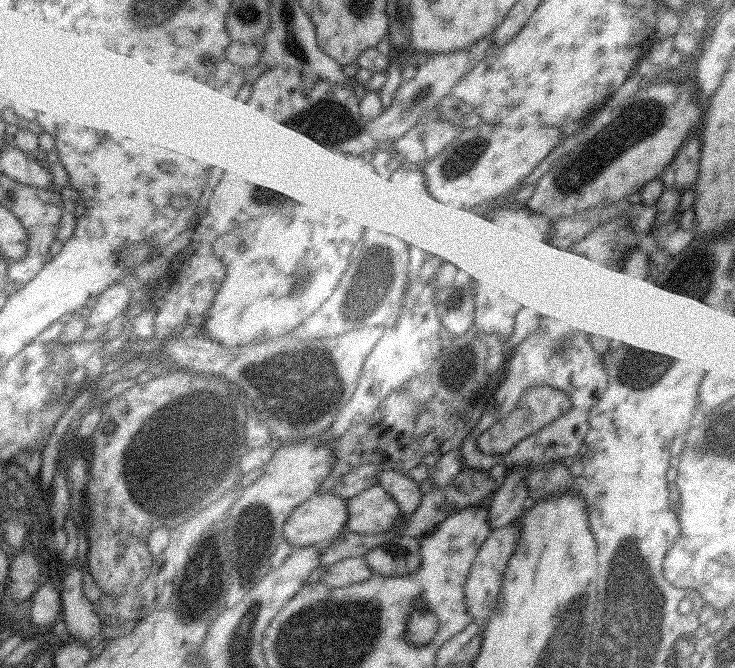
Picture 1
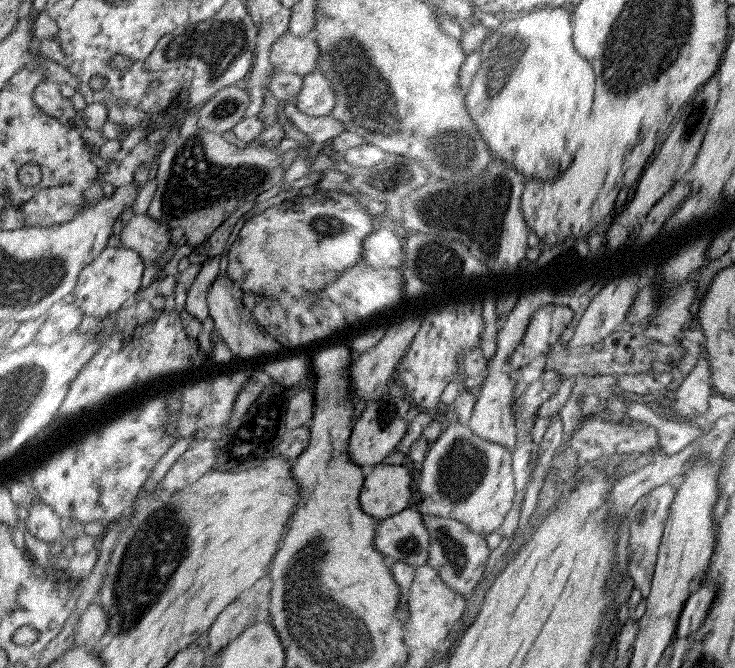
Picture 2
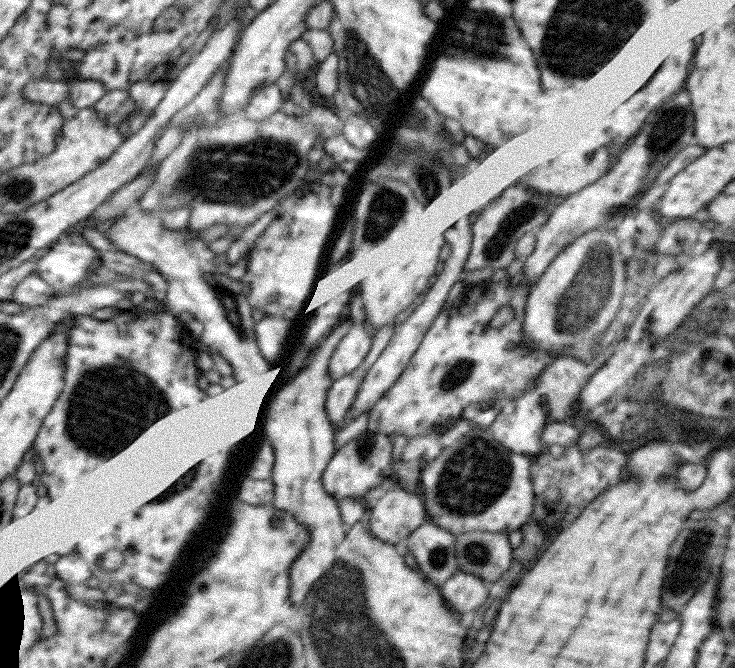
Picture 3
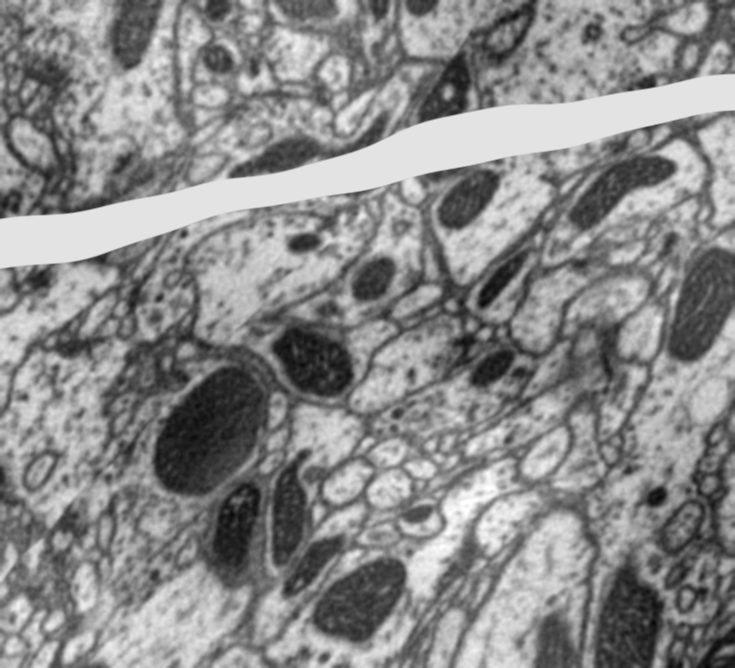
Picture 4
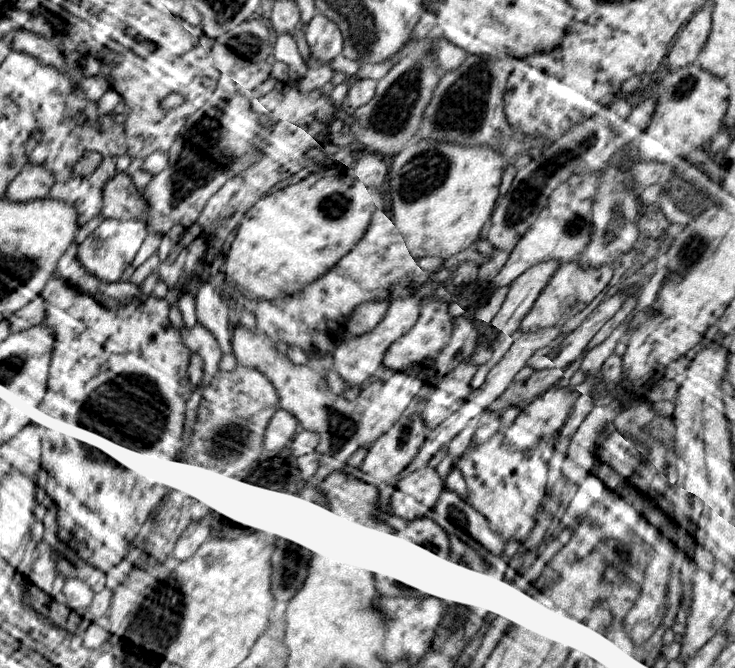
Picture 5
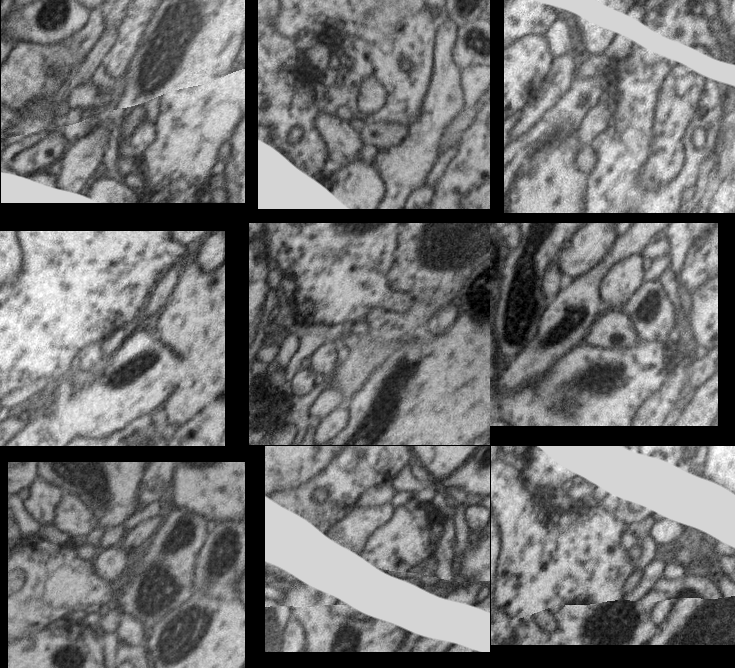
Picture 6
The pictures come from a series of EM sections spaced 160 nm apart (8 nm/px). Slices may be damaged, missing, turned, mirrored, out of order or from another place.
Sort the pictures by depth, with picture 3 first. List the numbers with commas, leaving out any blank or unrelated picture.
3, 2, 5, 6, 4, 1

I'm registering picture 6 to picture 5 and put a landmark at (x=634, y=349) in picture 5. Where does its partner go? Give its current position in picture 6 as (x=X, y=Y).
(x=172, y=133)

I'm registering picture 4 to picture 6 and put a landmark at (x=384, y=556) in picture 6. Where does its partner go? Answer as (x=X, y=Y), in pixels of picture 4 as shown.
(x=387, y=381)

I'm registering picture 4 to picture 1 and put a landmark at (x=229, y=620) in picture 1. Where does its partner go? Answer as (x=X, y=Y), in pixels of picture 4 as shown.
(x=263, y=600)

